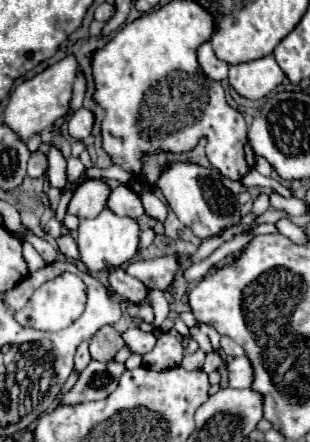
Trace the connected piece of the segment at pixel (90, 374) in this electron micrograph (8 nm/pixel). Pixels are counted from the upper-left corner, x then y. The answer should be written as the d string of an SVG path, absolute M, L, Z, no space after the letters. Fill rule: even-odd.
M91 360L87 368L79 374L77 382L67 392L63 392L59 404L105 400L117 388L123 372L125 372L125 364L117 360L109 360L109 362Z

